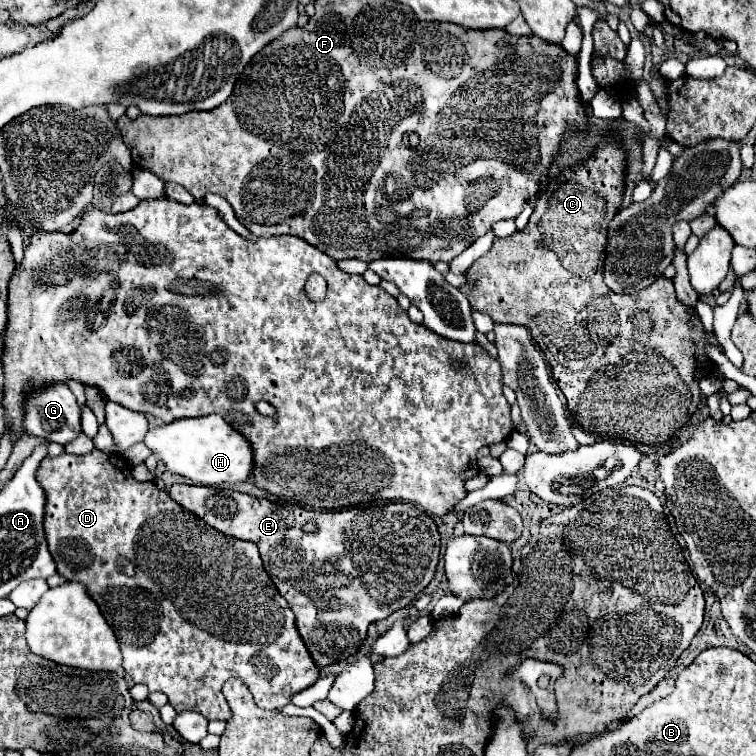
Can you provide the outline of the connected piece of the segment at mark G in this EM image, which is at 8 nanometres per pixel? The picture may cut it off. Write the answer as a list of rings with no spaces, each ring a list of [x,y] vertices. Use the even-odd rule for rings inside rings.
[[[49,383],[49,387],[41,387],[39,393],[29,391],[29,397],[25,397],[25,415],[23,415],[23,429],[35,437],[45,437],[55,443],[69,443],[79,433],[79,405],[75,401],[75,395],[69,391],[65,383]]]

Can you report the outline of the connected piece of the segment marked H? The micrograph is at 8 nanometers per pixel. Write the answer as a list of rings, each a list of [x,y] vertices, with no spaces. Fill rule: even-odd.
[[[221,415],[183,417],[149,429],[145,445],[165,463],[171,473],[187,477],[193,485],[221,485],[247,481],[253,469],[253,453],[243,435],[239,435]]]

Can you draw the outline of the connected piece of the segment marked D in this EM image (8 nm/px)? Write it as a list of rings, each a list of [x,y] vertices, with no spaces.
[[[93,449],[87,455],[69,455],[69,453],[61,453],[53,459],[45,457],[37,469],[37,481],[41,483],[41,487],[47,493],[47,507],[45,507],[45,535],[49,541],[49,551],[57,563],[57,573],[63,575],[67,581],[81,581],[83,585],[87,585],[91,597],[97,601],[97,605],[101,607],[107,623],[111,625],[111,629],[115,631],[115,637],[121,645],[121,653],[123,653],[123,669],[125,673],[135,681],[135,683],[145,683],[149,691],[161,691],[169,697],[169,703],[177,709],[177,713],[183,711],[195,711],[201,713],[205,719],[221,719],[227,721],[231,719],[231,711],[229,711],[229,703],[221,691],[223,683],[231,677],[239,677],[243,679],[243,683],[249,687],[257,707],[261,709],[281,709],[285,707],[291,697],[307,687],[311,687],[319,677],[319,667],[313,663],[313,657],[309,655],[297,625],[295,625],[295,615],[289,609],[287,601],[279,595],[275,583],[271,581],[271,577],[267,575],[267,571],[263,569],[261,557],[259,557],[259,549],[255,543],[251,541],[241,541],[235,537],[227,537],[223,533],[219,533],[217,529],[213,529],[211,525],[207,525],[203,519],[199,519],[197,515],[193,515],[191,511],[183,509],[179,503],[175,503],[167,491],[161,491],[155,487],[153,481],[141,483],[135,481],[131,477],[131,465],[121,457],[121,455],[107,455],[99,449]]]

